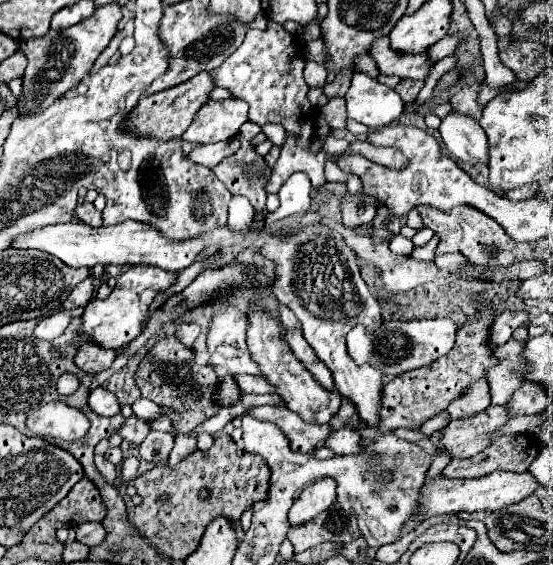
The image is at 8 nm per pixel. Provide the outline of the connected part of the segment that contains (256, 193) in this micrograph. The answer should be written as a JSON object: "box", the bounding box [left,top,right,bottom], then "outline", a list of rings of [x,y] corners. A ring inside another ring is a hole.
{"box":[213,122,271,200],"outline":[[[247,122],[239,132],[241,148],[213,168],[215,176],[227,186],[227,190],[231,190],[231,194],[243,194],[247,200],[265,200],[267,178],[271,178],[271,168],[267,168],[265,158],[257,154],[251,144],[259,130],[259,126]]]}

